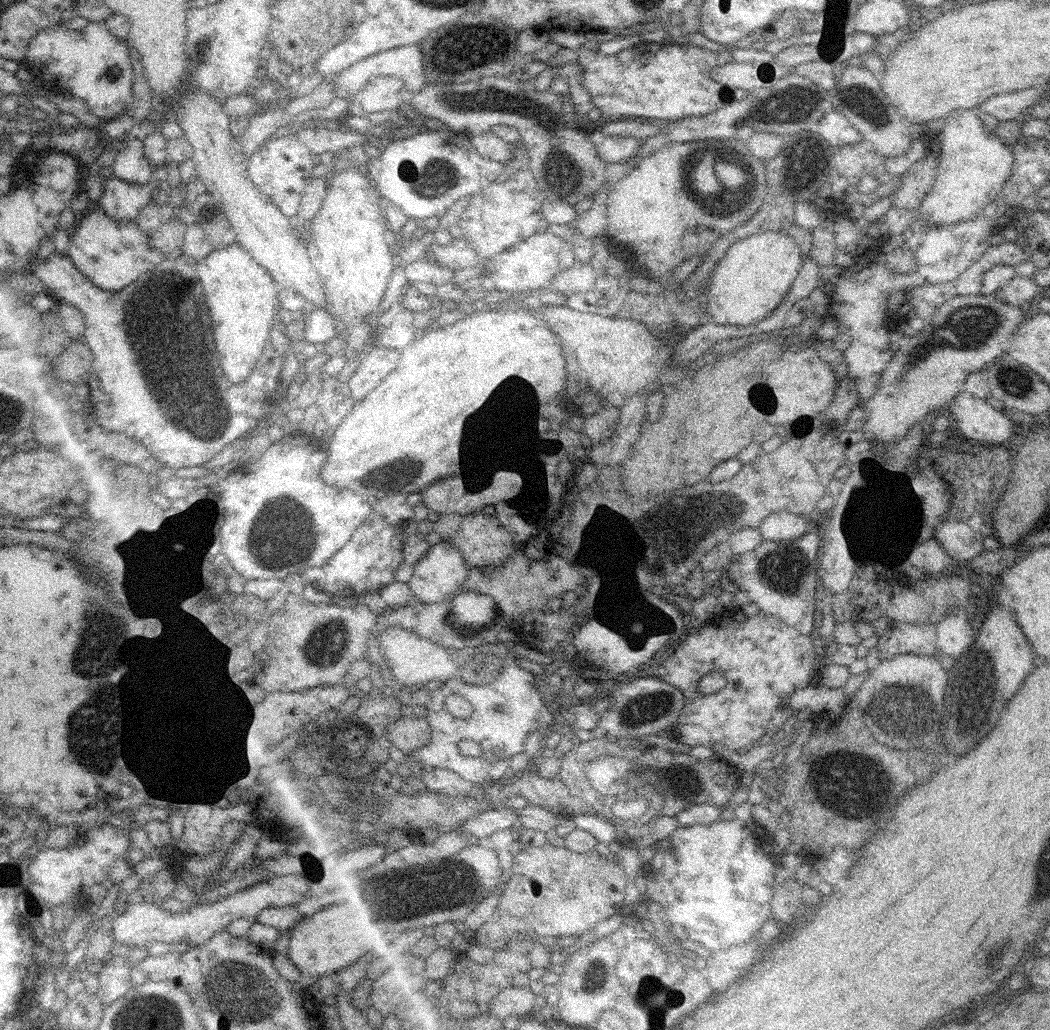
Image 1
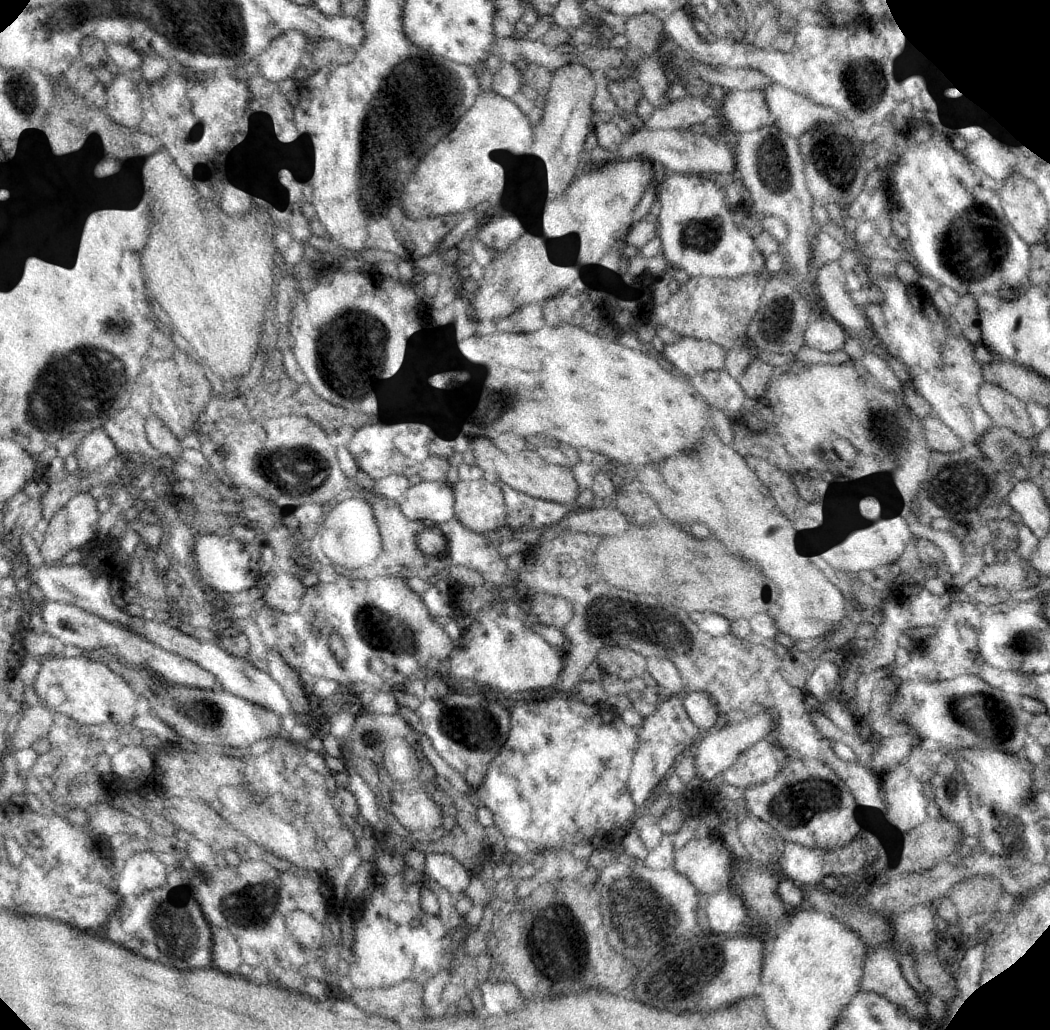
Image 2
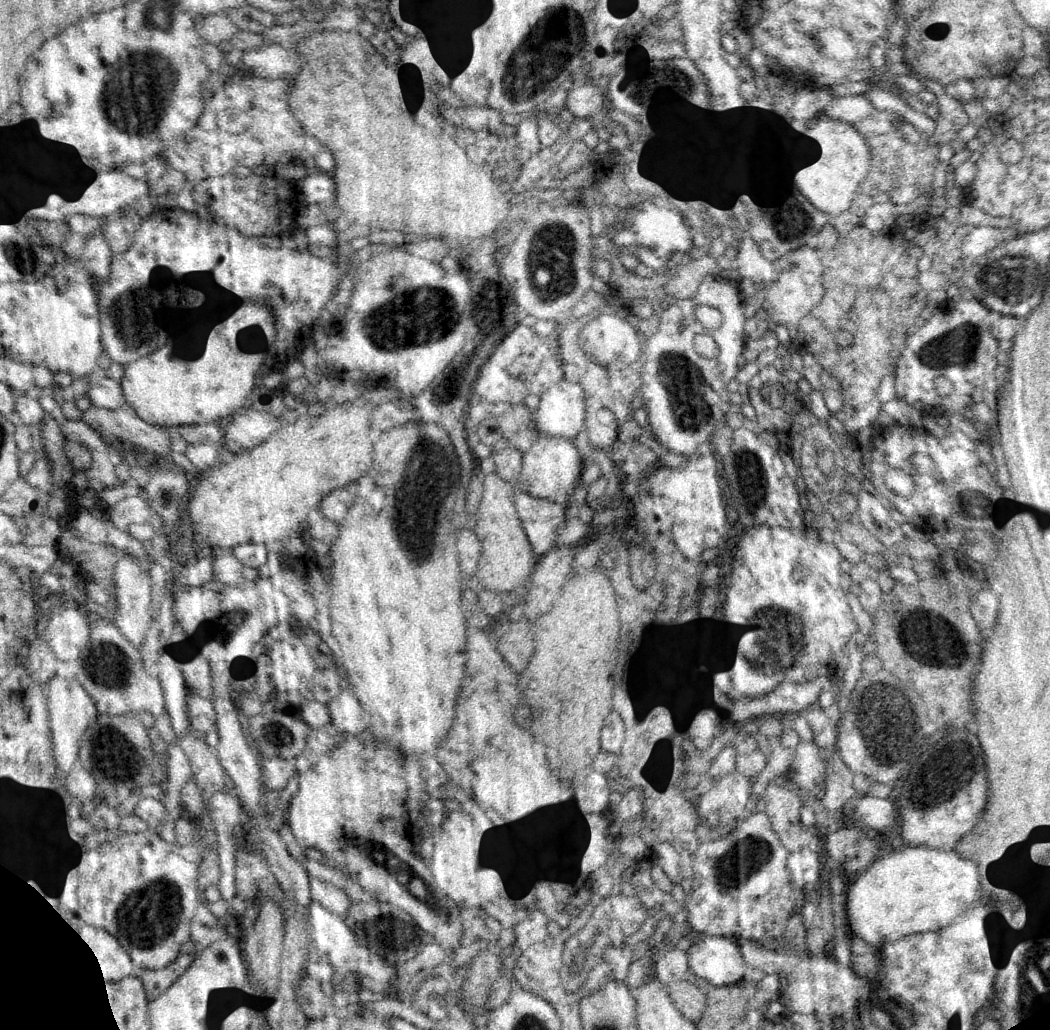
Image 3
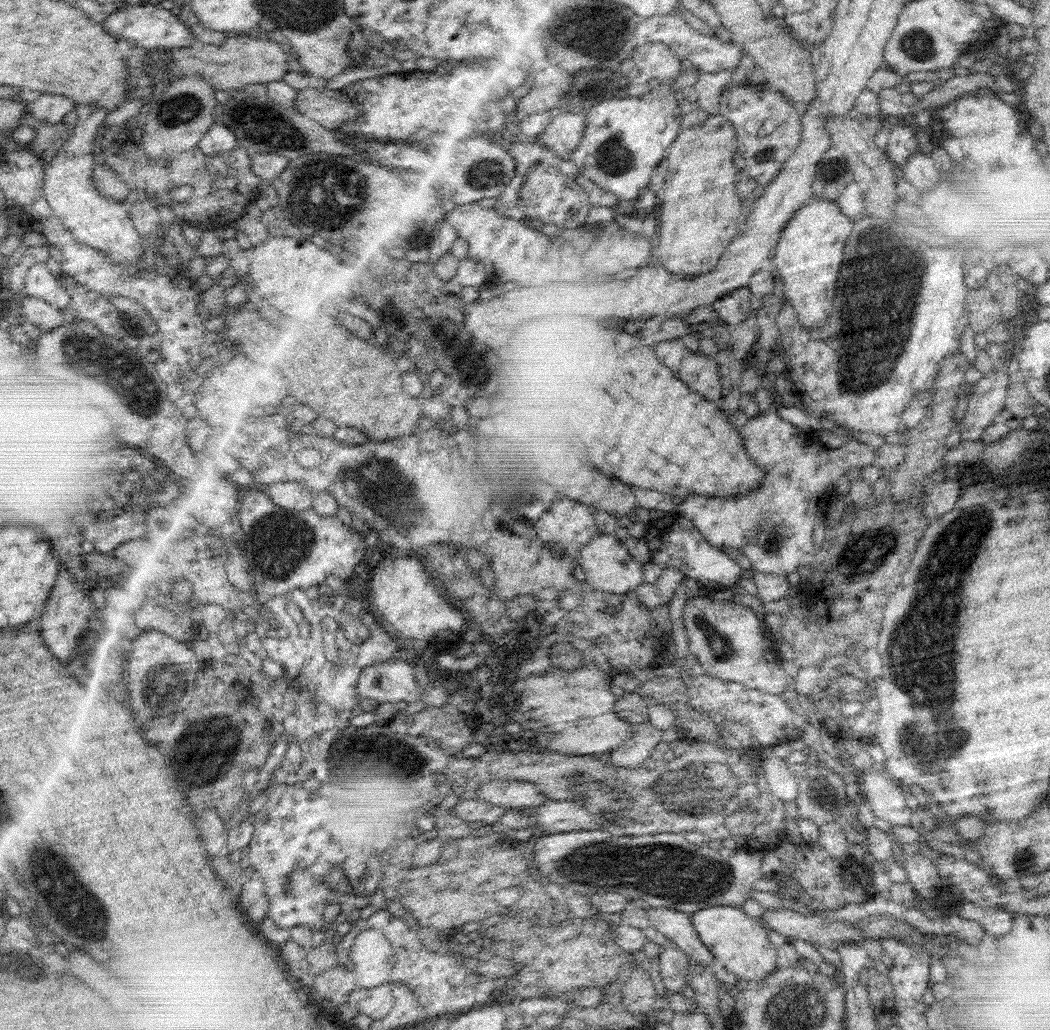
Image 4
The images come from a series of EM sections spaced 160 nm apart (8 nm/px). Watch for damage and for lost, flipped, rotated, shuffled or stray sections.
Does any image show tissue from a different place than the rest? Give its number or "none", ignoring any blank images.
none

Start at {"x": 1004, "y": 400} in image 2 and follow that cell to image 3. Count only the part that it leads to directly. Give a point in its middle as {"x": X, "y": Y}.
{"x": 312, "y": 997}

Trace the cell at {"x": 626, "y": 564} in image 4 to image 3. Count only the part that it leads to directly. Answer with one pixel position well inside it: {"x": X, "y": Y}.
{"x": 560, "y": 412}

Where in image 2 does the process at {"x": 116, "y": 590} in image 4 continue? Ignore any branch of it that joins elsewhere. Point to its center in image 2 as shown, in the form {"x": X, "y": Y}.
{"x": 724, "y": 912}

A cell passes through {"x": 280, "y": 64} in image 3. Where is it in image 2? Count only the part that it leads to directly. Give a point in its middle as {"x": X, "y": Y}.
{"x": 124, "y": 108}

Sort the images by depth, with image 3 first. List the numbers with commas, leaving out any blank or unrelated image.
3, 2, 1, 4

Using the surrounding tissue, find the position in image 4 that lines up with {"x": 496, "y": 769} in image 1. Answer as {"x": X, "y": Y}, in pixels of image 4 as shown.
{"x": 546, "y": 753}

